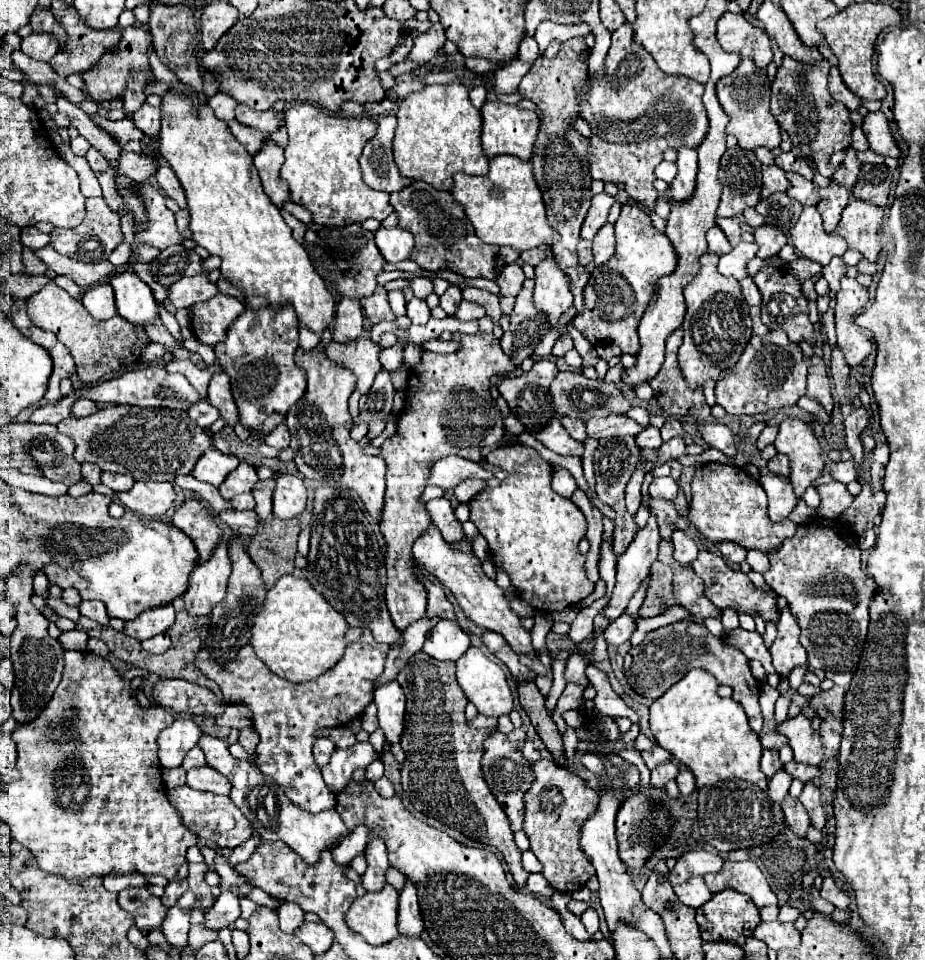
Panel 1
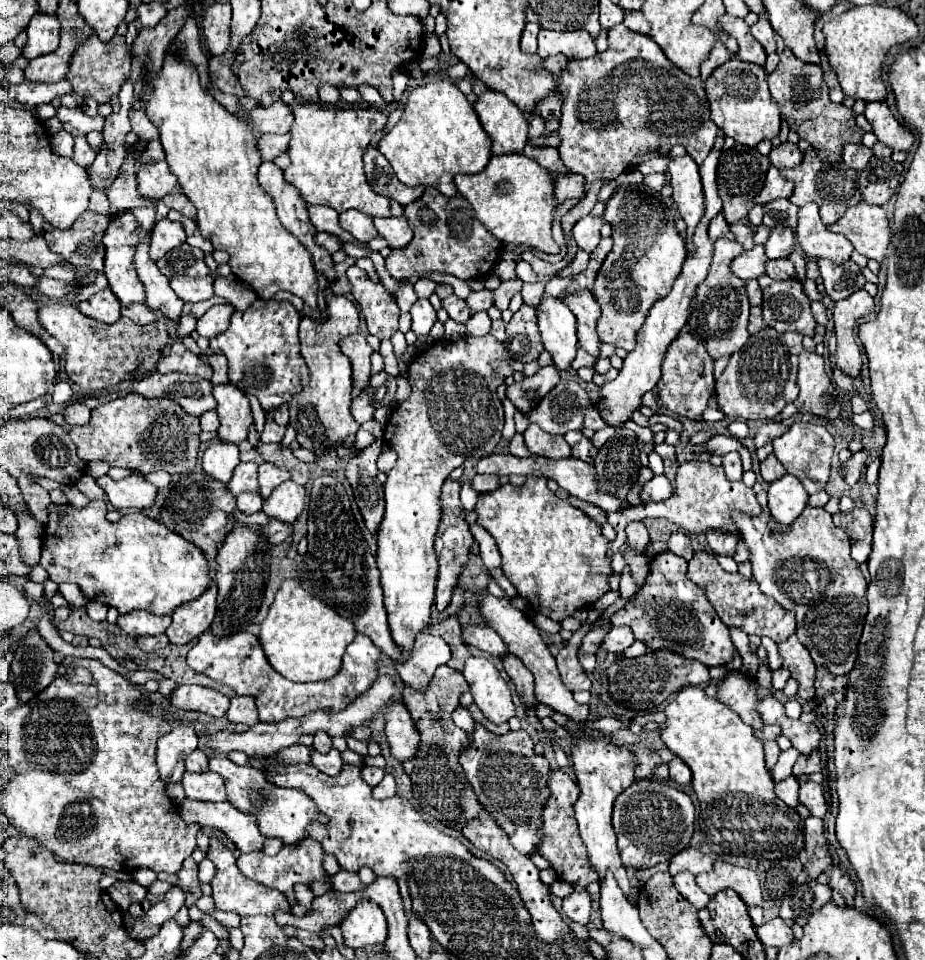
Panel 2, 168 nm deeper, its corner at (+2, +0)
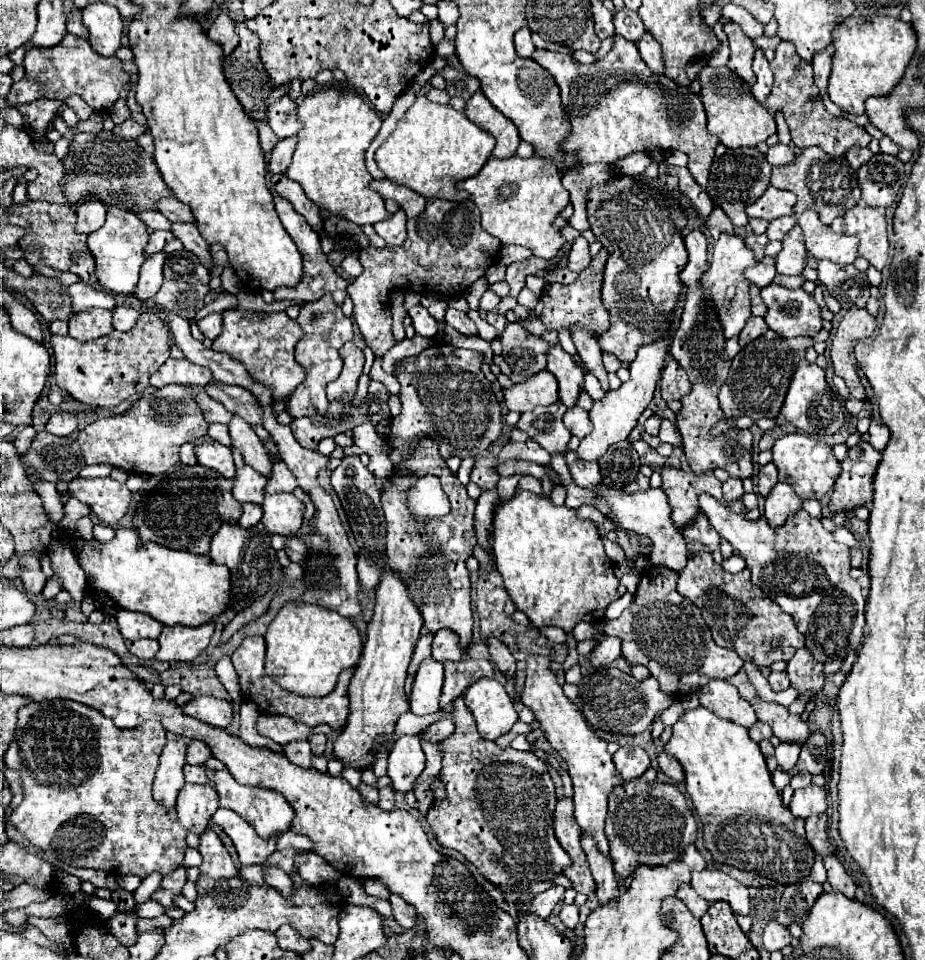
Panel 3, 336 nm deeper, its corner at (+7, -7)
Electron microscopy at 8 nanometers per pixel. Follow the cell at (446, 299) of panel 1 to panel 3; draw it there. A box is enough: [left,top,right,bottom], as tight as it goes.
[445,309,477,337]

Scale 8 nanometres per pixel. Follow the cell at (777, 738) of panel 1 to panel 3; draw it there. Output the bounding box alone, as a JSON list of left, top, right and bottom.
[749,721,771,741]

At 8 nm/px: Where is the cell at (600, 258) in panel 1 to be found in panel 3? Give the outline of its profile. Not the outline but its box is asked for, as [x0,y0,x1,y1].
[541,249,609,337]

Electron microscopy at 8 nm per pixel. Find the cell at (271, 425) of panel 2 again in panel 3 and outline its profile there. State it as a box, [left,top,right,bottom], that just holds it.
[205,381,261,425]

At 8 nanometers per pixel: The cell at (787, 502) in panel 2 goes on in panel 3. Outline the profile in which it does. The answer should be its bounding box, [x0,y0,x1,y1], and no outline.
[765,483,801,525]

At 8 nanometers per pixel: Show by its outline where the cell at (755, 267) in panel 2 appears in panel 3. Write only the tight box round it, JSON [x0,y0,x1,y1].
[745,257,777,287]

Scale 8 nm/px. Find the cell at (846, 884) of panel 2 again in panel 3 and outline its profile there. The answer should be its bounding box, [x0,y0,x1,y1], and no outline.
[823,855,857,899]

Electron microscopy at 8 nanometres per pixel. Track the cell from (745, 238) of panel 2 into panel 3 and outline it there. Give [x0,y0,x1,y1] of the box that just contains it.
[745,233,769,261]

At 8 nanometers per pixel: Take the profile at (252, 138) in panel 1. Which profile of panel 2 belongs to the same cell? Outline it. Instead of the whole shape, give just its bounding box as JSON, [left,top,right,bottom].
[258,134,290,160]

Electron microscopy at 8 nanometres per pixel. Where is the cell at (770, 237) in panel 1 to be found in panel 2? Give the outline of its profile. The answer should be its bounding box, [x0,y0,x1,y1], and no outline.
[764,226,794,258]

